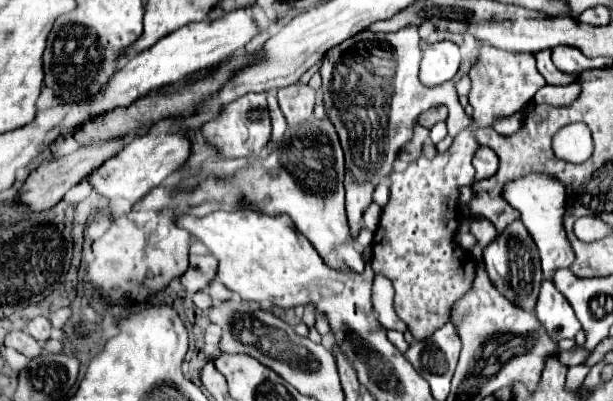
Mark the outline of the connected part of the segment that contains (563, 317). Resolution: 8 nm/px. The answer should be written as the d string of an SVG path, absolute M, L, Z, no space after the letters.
M543 281L535 313L553 343L559 343L561 339L575 339L581 331L581 323L577 321L571 305L563 295L559 295L551 281Z

